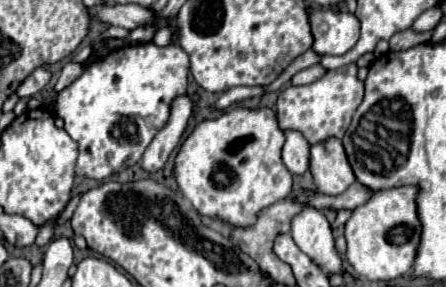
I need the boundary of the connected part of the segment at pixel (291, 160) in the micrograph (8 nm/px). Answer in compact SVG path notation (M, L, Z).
M285 131L283 163L293 175L303 175L309 171L309 143L297 131Z

